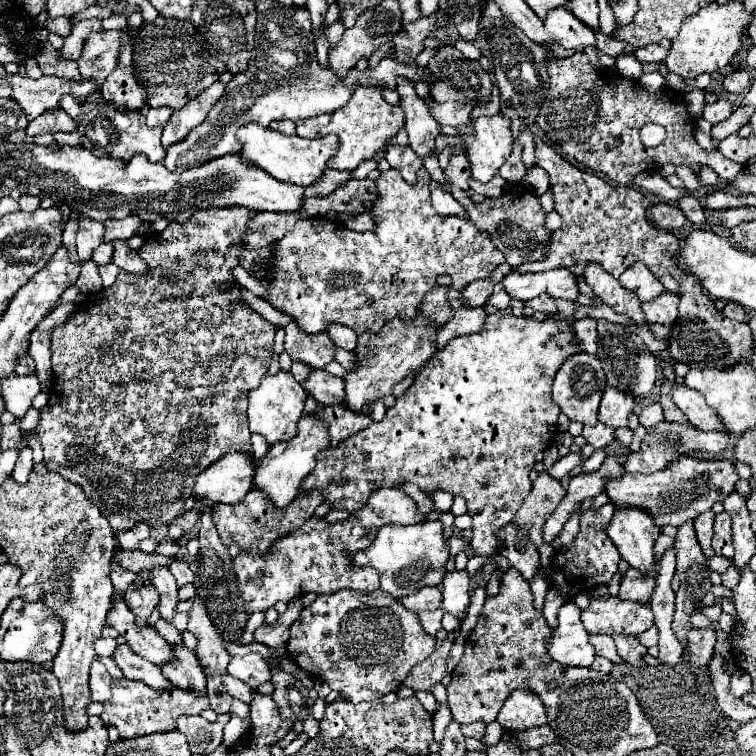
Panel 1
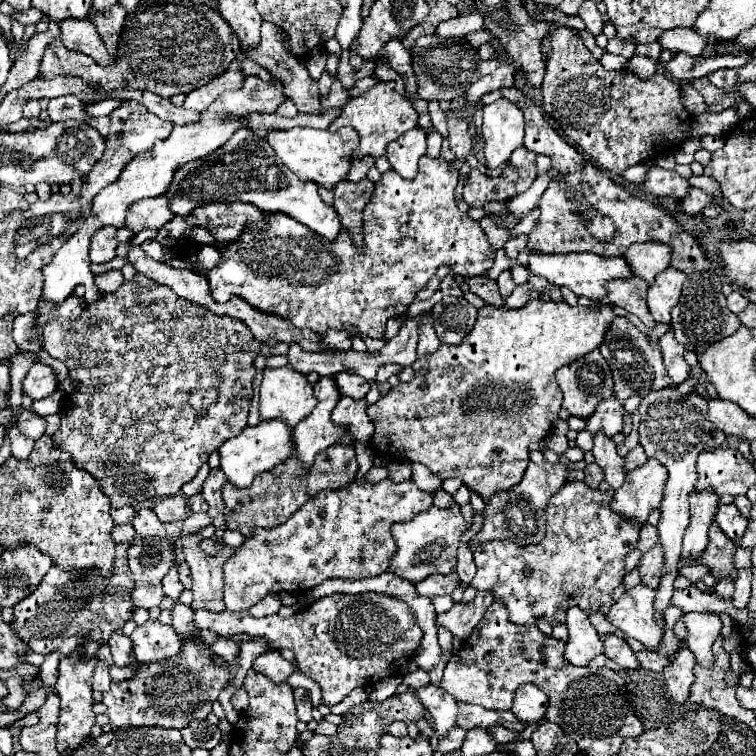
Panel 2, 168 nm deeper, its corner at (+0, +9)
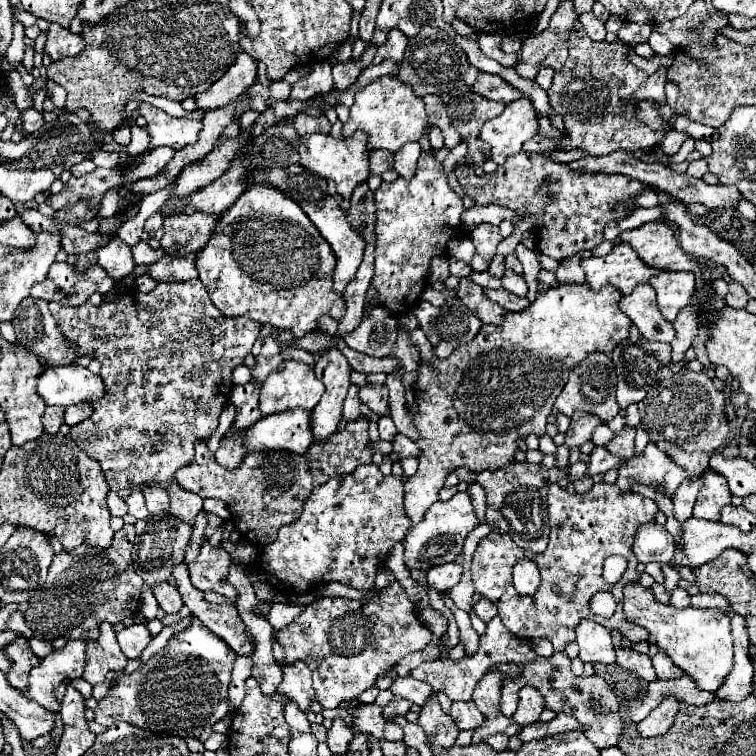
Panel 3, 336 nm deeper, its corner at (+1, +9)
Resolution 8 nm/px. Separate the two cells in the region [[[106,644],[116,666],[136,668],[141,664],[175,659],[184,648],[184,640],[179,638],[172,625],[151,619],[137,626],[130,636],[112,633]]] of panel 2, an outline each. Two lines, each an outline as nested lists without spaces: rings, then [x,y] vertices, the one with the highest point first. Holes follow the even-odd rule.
[[[148,620],[137,626],[130,635],[135,658],[140,664],[159,663],[175,659],[184,648],[184,640],[179,638],[172,625]]]
[[[112,633],[106,644],[109,645],[116,666],[134,666],[136,668],[141,666],[140,662],[135,658],[133,642],[130,636]]]

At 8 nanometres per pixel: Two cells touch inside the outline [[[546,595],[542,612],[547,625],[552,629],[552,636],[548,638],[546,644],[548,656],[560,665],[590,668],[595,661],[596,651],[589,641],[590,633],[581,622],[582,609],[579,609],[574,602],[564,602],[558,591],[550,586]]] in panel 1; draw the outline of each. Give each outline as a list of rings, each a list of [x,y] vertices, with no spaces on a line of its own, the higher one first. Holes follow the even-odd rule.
[[[550,586],[546,595],[542,609],[543,617],[545,617],[545,621],[547,621],[550,629],[555,630],[556,626],[558,626],[557,612],[563,606],[564,599],[562,599],[557,590],[552,589]]]
[[[564,602],[557,612],[558,626],[552,630],[546,647],[548,656],[560,665],[590,668],[595,661],[596,651],[581,622],[581,613],[574,602]]]

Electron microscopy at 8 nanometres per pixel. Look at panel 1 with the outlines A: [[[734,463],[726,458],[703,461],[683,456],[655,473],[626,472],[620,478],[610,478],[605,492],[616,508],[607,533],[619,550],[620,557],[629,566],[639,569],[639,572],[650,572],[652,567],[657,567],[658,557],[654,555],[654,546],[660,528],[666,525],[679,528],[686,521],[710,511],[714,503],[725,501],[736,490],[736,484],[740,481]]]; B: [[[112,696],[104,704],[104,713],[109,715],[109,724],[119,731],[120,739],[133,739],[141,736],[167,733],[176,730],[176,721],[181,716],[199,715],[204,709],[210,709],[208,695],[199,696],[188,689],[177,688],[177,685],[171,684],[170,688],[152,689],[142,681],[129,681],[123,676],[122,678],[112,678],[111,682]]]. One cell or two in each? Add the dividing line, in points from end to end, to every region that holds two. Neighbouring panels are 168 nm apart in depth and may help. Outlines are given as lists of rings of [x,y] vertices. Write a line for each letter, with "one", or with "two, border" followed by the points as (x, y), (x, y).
A: two, border (616, 508), (640, 507), (653, 519), (659, 528)
B: one

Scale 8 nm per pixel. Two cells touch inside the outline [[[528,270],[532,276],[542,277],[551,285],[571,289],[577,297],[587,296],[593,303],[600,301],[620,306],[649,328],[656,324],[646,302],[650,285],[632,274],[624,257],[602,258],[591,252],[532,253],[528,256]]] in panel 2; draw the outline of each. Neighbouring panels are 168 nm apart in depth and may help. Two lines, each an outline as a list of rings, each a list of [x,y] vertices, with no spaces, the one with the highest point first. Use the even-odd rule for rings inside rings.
[[[591,252],[532,253],[528,256],[528,270],[532,276],[542,277],[556,287],[571,289],[577,296],[587,296],[592,302],[605,302],[605,284],[611,279],[632,277],[624,257],[602,258]]]
[[[634,274],[630,278],[608,280],[605,284],[605,302],[620,306],[637,316],[645,326],[654,328],[656,323],[652,320],[646,302],[649,287],[643,278],[638,278]]]

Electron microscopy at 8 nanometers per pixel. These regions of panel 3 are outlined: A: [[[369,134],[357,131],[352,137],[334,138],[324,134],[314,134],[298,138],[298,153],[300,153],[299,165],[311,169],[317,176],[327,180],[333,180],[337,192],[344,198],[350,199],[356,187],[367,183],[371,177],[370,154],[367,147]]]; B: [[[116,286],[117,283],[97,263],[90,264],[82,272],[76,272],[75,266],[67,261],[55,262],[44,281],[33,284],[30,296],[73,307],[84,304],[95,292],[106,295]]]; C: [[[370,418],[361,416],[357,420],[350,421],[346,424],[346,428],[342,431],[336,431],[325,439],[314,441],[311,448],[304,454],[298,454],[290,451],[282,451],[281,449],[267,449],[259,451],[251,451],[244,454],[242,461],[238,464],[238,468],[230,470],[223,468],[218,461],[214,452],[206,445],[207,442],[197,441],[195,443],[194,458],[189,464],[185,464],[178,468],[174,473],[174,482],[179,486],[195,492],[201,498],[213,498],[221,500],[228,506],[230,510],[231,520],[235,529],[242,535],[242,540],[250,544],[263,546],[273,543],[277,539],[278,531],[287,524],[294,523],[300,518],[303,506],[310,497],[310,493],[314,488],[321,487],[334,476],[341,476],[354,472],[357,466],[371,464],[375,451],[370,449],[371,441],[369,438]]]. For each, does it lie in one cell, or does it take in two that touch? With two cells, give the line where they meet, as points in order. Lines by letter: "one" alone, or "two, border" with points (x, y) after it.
A: one
B: one
C: one

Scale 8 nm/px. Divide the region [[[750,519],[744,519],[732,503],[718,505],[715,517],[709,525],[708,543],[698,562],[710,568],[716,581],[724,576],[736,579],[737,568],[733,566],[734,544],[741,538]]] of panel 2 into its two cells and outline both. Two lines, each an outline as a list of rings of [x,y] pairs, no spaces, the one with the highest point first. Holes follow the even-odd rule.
[[[732,503],[726,506],[718,505],[713,520],[717,522],[719,528],[733,543],[744,535],[750,521],[750,519],[744,519],[743,515],[740,515],[739,510]]]
[[[712,520],[709,525],[708,543],[705,551],[698,562],[710,568],[716,581],[724,576],[731,576],[736,579],[737,568],[733,566],[733,555],[736,552],[736,545],[719,528],[717,522]]]

